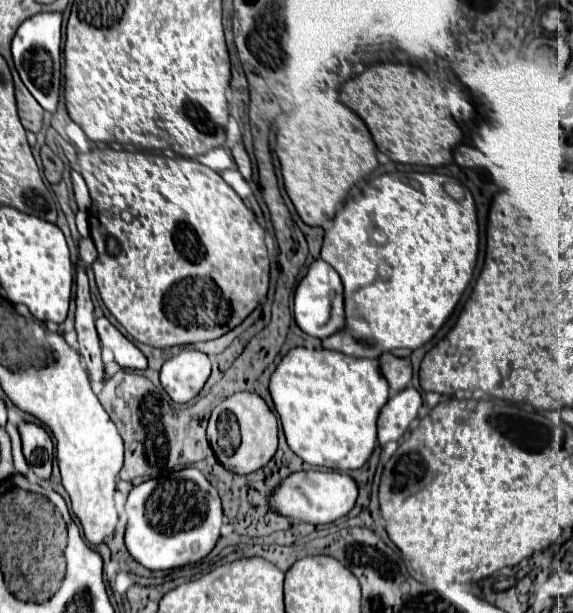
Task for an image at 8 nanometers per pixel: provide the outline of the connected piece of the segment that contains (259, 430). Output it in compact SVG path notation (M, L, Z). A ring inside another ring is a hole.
M249 391L235 393L235 395L227 397L223 403L219 403L213 409L213 413L233 413L233 417L237 419L237 425L239 425L239 435L241 435L241 443L237 449L217 447L219 431L217 429L211 431L211 447L223 467L227 467L233 473L247 475L247 473L261 469L275 455L275 451L277 451L277 419L275 419L273 411L267 407L267 403L257 393L249 393Z

